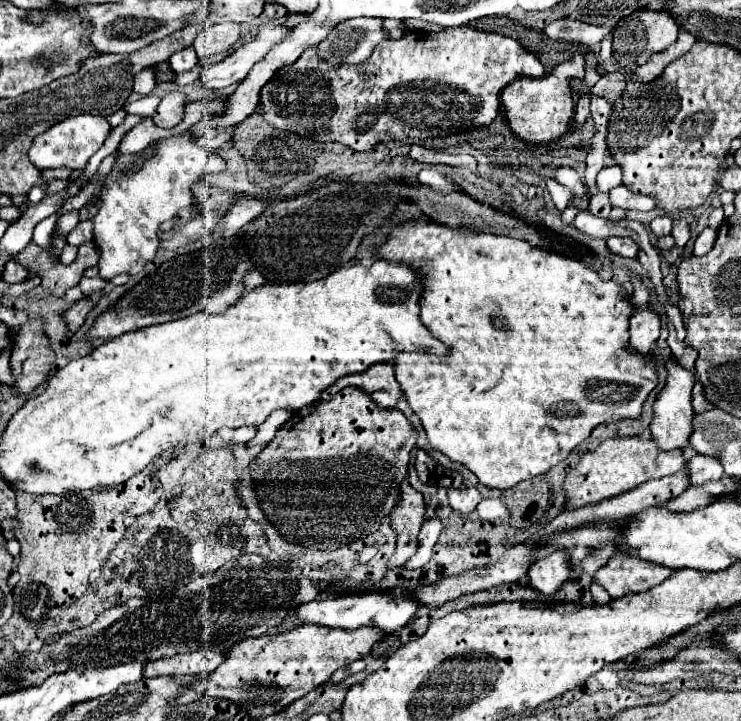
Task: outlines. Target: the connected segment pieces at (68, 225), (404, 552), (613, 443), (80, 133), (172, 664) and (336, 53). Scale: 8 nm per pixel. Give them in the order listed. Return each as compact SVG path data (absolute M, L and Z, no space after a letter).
M71 210L65 212L59 220L57 220L57 230L61 232L61 234L69 234L69 230L73 230L75 228L75 224L79 223L79 212L77 210Z
M407 478L401 484L401 496L397 504L405 504L405 506L401 506L399 510L395 506L391 510L391 526L397 532L397 548L387 562L387 570L403 566L403 562L407 562L407 558L417 550L417 534L421 530L425 516L425 506L417 506L417 504L425 504L423 494L417 492Z
M639 436L605 440L593 452L583 454L581 460L577 462L577 466L573 468L573 472L567 474L567 478L563 482L567 506L583 508L589 504L599 504L607 498L629 492L651 478L663 478L667 474L675 474L675 470L679 470L679 466L683 466L683 462L685 462L683 450L661 452L653 440L641 440Z
M101 116L67 118L67 120L51 126L47 132L43 132L43 134L39 134L35 138L35 142L31 144L31 150L29 150L29 158L41 170L45 170L45 168L61 168L61 166L81 170L81 168L85 168L87 160L103 146L109 130L111 130L111 126Z
M199 650L189 654L179 654L173 658L155 660L145 666L145 678L159 676L159 674L171 674L171 676L199 676L199 674L211 674L219 668L219 664L225 660L225 654Z
M381 18L345 20L317 44L317 56L331 66L361 64L371 56L371 50L383 42L383 34Z

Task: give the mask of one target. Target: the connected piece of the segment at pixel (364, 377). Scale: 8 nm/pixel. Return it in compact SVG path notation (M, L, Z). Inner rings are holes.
M391 364L371 366L367 374L351 374L351 378L341 378L335 386L331 386L331 390L325 390L321 394L321 400L327 400L327 396L333 396L339 388L345 386L355 386L363 390L383 410L393 410L399 398L403 396L403 390L395 378L395 370Z

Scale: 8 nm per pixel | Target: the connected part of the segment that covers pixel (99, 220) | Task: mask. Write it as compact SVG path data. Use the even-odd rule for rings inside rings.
M189 134L159 140L155 144L155 156L151 156L141 170L133 174L125 174L123 170L129 162L137 160L139 154L121 156L113 166L115 178L103 188L103 206L93 218L95 244L101 252L97 266L103 280L111 280L117 274L129 272L135 264L151 262L159 250L159 226L165 220L175 218L183 208L193 206L191 186L195 180L203 178L207 170L215 174L225 168L225 160L197 146Z

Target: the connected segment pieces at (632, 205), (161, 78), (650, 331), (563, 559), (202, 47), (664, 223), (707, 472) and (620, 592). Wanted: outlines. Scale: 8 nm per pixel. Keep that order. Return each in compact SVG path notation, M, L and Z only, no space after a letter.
M617 186L615 190L611 190L609 198L611 198L613 206L619 206L623 210L655 210L659 206L659 202L655 198L635 194L625 186Z
M161 62L159 66L155 66L155 76L157 76L157 82L167 82L167 80L173 80L175 72L171 70L169 62Z
M649 304L635 310L631 316L631 350L639 354L649 354L661 334L661 318L653 312Z
M551 554L529 568L529 584L543 594L553 594L571 576L571 566L567 568L567 554Z
M234 22L215 24L203 30L195 40L195 50L199 58L229 50L239 38L240 25Z
M659 216L659 218L655 218L653 222L651 222L651 232L657 236L657 238L661 238L661 236L669 236L671 234L671 218L669 216Z
M697 454L695 458L689 460L689 466L691 466L691 484L693 486L699 486L707 480L723 478L723 466L717 458L707 458L707 456Z
M617 552L593 580L599 582L611 598L621 598L631 592L647 592L649 588L661 584L669 574L671 570L665 566Z

